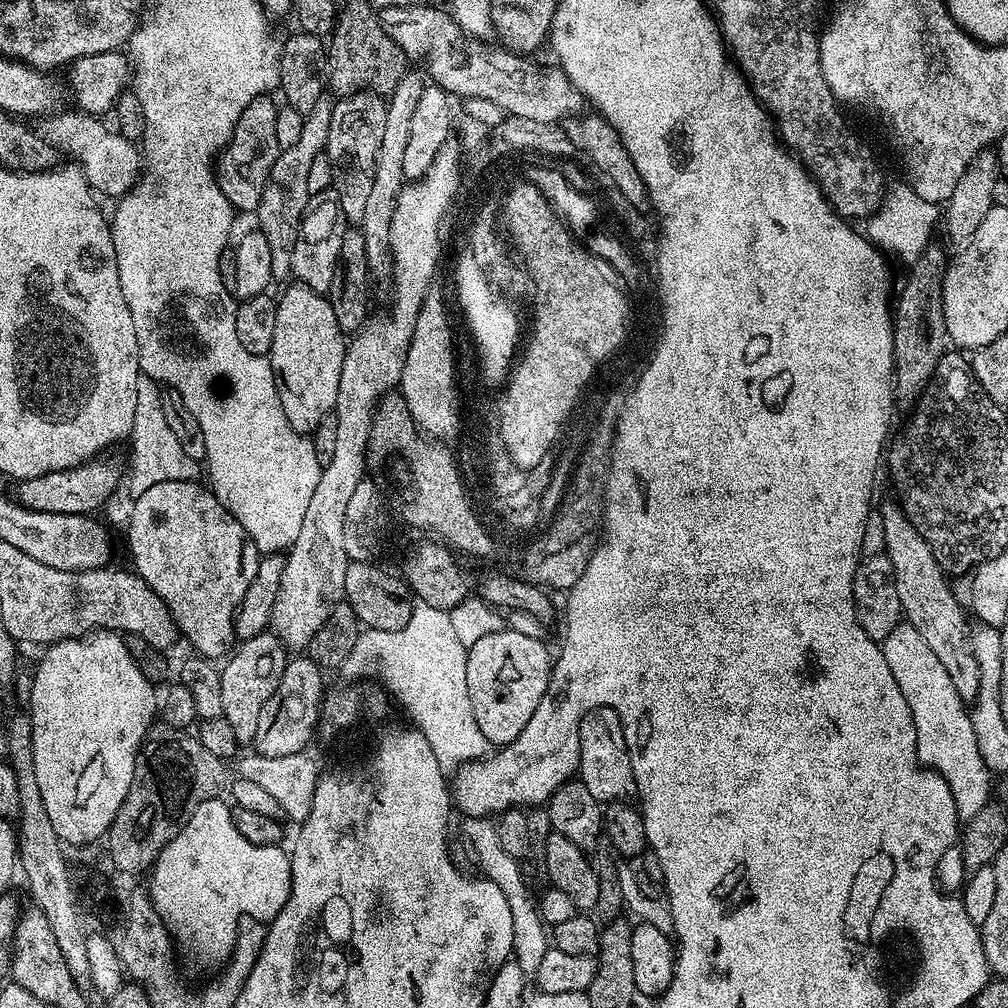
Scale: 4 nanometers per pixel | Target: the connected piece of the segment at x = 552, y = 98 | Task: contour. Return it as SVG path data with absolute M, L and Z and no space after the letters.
M412 4L409 8L384 8L378 12L380 24L398 42L398 46L408 57L409 61L421 60L428 67L427 75L433 85L439 85L449 97L464 96L468 100L489 100L494 106L500 108L501 113L518 118L534 118L534 122L547 124L560 124L577 115L580 107L585 107L586 101L573 84L566 78L566 74L558 66L552 69L543 68L535 64L532 58L524 54L517 54L503 46L487 48L484 42L477 42L469 38L460 29L451 11L440 8L423 8L420 4Z

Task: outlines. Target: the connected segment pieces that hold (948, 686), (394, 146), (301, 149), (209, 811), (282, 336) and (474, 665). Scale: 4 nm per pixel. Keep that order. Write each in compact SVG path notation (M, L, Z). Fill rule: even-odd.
M901 622L882 642L886 666L890 666L890 674L894 674L894 682L898 682L898 690L902 690L902 698L906 698L906 706L910 706L910 714L914 718L916 731L916 756L925 768L931 768L942 778L946 778L946 786L950 786L950 794L954 794L956 812L961 821L967 822L974 818L980 810L990 804L988 795L994 792L994 776L982 760L978 750L978 739L972 725L972 713L969 705L958 694L950 674L946 674L946 666L935 656L934 650L926 646L922 634L914 630L914 626Z
M409 71L398 82L398 86L387 97L386 103L386 126L382 133L382 146L378 150L378 166L374 187L366 202L366 214L362 214L358 225L359 231L364 233L366 238L366 258L369 269L380 276L387 277L392 263L392 251L388 239L390 238L390 218L394 218L394 206L400 189L404 187L406 179L403 172L403 159L406 146L409 145L410 122L414 117L414 110L417 109L418 100L422 97L426 80L423 75Z
M325 94L318 98L314 110L304 117L302 135L295 146L283 149L280 157L274 162L270 170L270 178L262 190L262 202L255 210L255 215L260 216L258 230L266 238L270 246L270 270L273 281L287 281L292 276L292 255L294 242L298 238L300 221L310 207L310 197L306 190L306 177L310 174L310 162L321 155L328 147L330 138L330 114L334 103L331 95Z
M220 798L207 800L198 806L198 810L194 810L186 826L180 828L177 836L164 847L152 865L146 887L146 895L151 898L154 910L178 948L204 964L217 966L227 961L236 945L236 916L270 922L292 897L292 861L289 853L285 849L283 852L283 847L275 844L254 846L254 842L246 842L246 838L242 838L234 826L229 805L224 805L222 801Z
M292 282L276 300L274 342L267 358L272 364L278 399L293 430L312 434L327 416L333 415L338 398L338 378L346 351L346 334L334 318L327 295Z
M505 630L486 634L486 638L468 649L466 690L470 690L470 706L474 706L474 722L478 722L478 730L482 730L489 745L514 742L526 730L526 722L530 722L534 710L538 710L554 663L544 643L543 639L526 638L526 634Z

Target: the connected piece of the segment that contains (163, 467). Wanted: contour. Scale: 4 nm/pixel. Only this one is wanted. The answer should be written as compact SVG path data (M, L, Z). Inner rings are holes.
M141 377L138 384L137 409L134 410L134 423L128 439L130 446L130 472L126 474L126 488L131 497L141 496L161 482L170 481L197 481L202 474L199 461L186 458L185 450L178 438L174 438L173 431L163 417L164 396L160 386L148 377ZM200 474L200 476L199 476Z

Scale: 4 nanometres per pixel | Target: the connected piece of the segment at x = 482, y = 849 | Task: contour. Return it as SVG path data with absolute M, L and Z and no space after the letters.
M468 818L463 821L464 836L468 839L468 844L472 847L472 852L476 855L476 860L480 863L480 868L487 879L493 880L506 894L506 902L510 905L510 914L514 917L514 942L512 950L514 959L519 964L525 966L538 966L542 958L547 954L550 947L550 932L542 919L541 909L538 907L537 897L522 880L522 874L519 872L519 863L506 850L502 850L502 842L498 842L496 825L488 818Z

